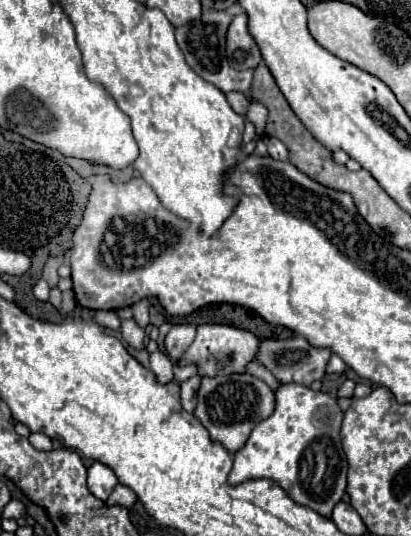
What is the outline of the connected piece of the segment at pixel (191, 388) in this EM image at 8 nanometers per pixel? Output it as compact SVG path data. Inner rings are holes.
M193 376L181 384L181 404L187 412L193 412L197 406L197 390L201 386L201 378Z

